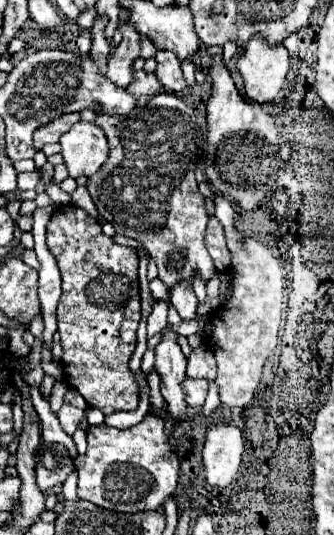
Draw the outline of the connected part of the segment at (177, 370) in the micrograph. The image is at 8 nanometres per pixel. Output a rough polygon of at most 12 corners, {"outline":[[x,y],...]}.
{"outline":[[168,333],[156,347],[160,391],[174,423],[188,419],[186,357]]}

